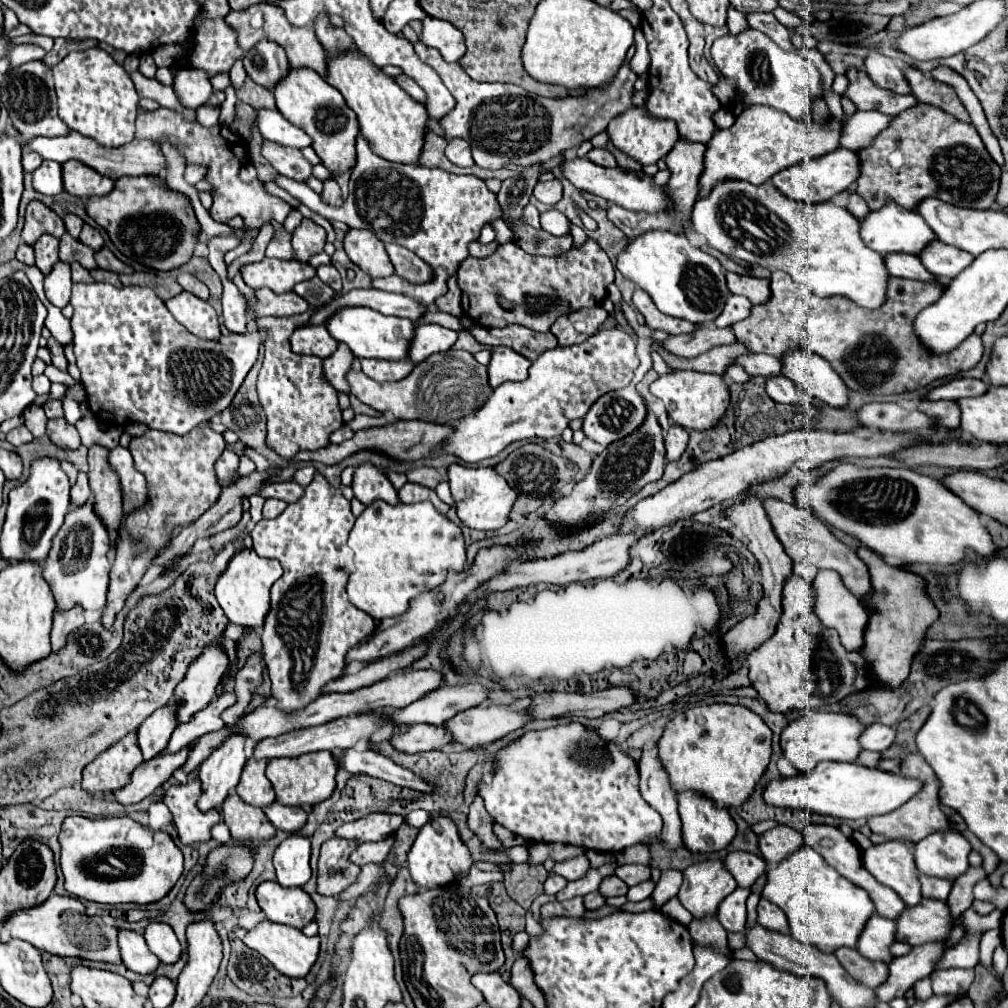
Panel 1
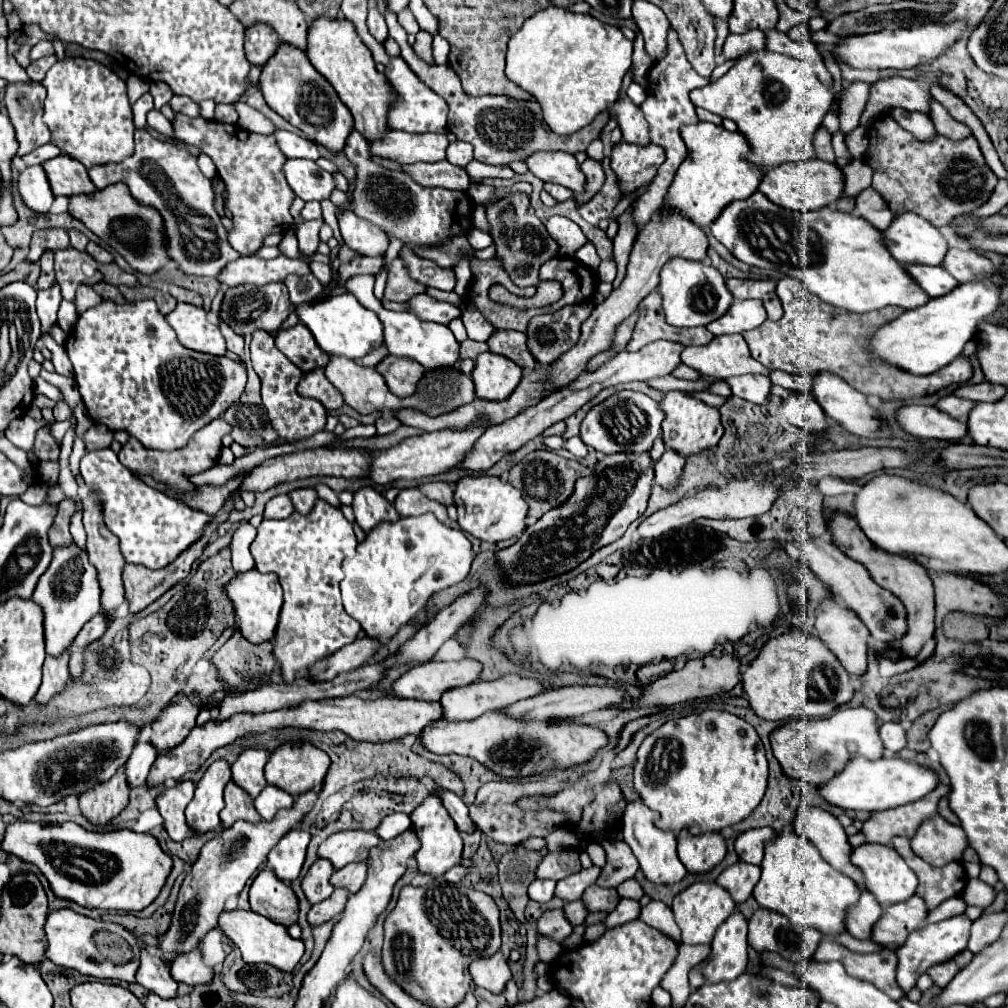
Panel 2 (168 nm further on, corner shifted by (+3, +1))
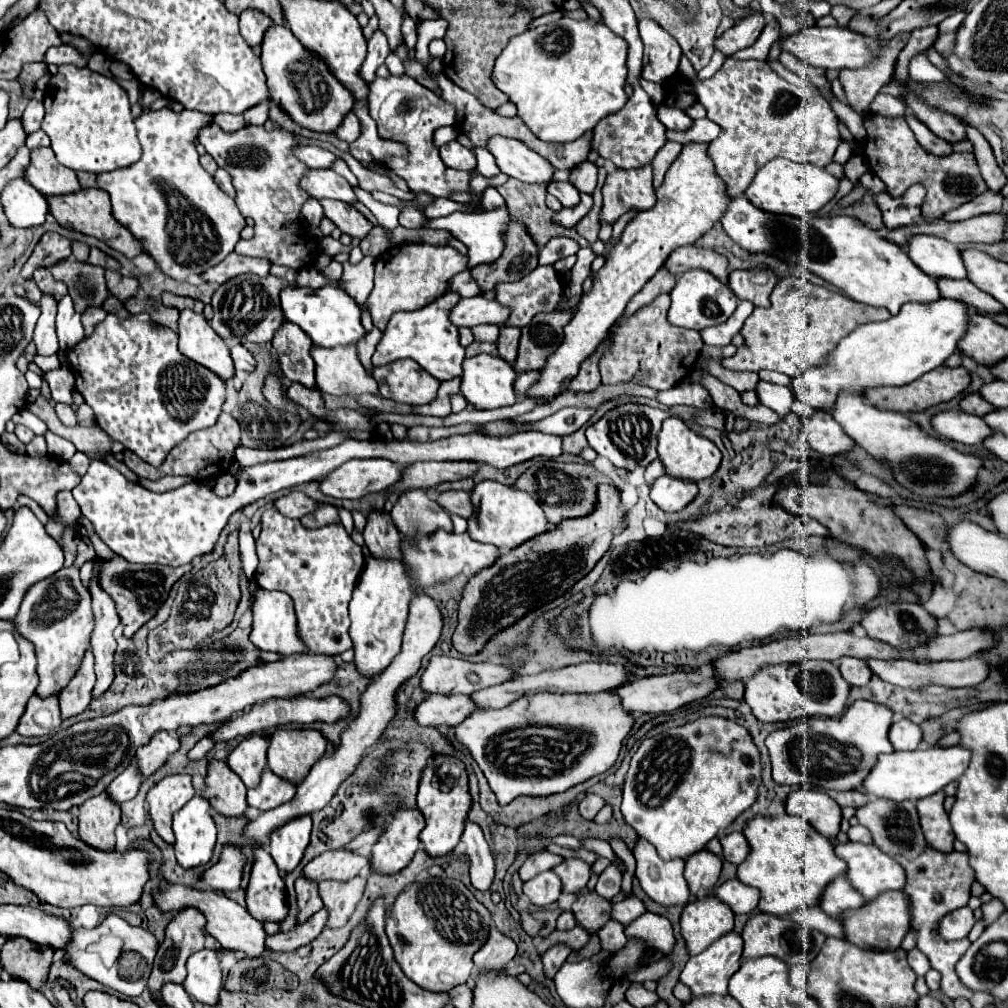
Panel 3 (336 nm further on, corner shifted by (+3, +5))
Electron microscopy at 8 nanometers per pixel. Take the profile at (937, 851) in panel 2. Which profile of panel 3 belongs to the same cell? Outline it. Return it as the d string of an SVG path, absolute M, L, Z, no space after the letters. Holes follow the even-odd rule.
M943 792L921 798L917 800L917 812L927 842L939 852L951 852L955 836L951 834L951 822L949 814L943 808L943 800L945 800Z

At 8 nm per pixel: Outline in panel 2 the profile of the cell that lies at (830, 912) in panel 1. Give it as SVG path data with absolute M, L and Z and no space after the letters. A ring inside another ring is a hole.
M779 834L767 846L761 870L761 880L757 882L757 892L753 892L753 896L763 908L787 916L797 926L815 928L823 936L845 932L847 912L859 902L861 890L851 878L829 866L813 842L799 834Z

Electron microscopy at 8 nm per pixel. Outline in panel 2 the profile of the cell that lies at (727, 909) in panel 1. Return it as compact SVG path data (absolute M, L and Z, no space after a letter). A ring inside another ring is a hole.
M735 910L715 932L711 960L703 968L707 982L735 980L747 968L747 918Z

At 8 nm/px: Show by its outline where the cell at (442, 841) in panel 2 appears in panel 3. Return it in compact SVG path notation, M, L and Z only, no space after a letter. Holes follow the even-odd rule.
M439 756L431 758L429 764L423 768L421 772L421 780L419 780L419 792L417 792L417 808L423 812L427 826L421 832L421 842L425 844L425 850L431 856L441 856L441 854L449 854L451 850L455 850L455 846L461 840L461 832L463 826L467 822L467 814L471 810L471 796L469 796L469 780L467 780L467 772L461 774L461 778L457 780L457 784L449 790L449 792L441 792L439 788L431 786L431 778L433 778L433 770L439 764Z

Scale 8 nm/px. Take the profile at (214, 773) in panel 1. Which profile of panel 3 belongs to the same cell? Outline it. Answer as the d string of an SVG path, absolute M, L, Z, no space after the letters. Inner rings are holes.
M195 796L173 816L175 858L183 868L205 866L213 858L217 830L209 808L205 798Z

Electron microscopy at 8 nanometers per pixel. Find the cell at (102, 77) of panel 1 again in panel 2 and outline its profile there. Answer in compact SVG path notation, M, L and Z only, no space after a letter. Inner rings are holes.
M63 58L51 66L43 86L47 88L43 120L63 154L83 162L87 168L121 162L133 154L135 124L127 98L127 84L113 70L95 60Z

